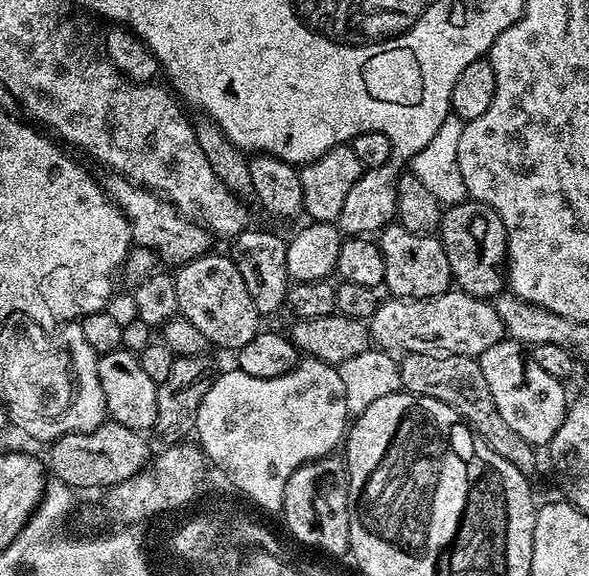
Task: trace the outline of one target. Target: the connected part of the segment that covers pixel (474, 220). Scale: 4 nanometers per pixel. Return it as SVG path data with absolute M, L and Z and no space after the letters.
M471 198L464 200L461 204L447 205L440 217L438 235L446 250L446 258L450 261L455 287L459 291L481 298L495 298L505 291L506 272L502 265L508 254L508 235L502 218L491 206Z

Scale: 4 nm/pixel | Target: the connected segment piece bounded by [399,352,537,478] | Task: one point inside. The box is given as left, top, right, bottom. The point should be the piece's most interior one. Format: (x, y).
(457, 380)

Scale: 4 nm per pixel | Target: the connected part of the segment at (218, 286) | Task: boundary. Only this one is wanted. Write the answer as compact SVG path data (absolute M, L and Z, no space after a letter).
M209 252L181 265L174 277L179 313L192 322L213 347L238 350L260 331L260 312L247 293L237 264L229 255Z

